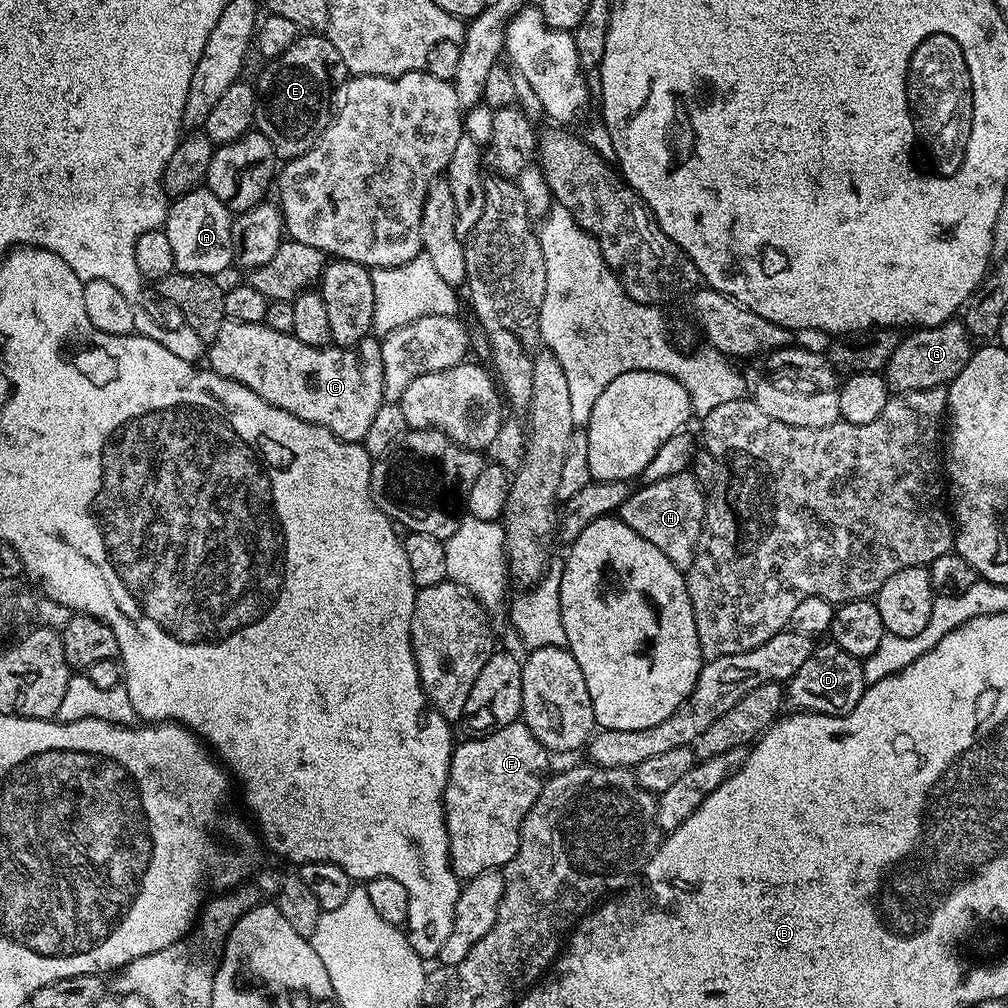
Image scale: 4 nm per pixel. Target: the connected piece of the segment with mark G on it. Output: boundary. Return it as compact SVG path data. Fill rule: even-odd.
M956 318L938 325L937 328L918 328L909 331L907 335L901 339L898 350L890 354L890 362L882 373L893 393L927 390L951 384L974 351L968 331Z

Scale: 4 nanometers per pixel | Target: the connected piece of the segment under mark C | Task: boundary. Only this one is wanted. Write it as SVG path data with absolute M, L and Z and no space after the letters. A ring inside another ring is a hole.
M225 319L216 337L207 345L206 364L218 375L254 390L254 394L258 394L258 398L262 398L267 404L273 404L294 414L294 418L322 426L339 440L360 442L363 441L366 430L370 430L374 414L378 414L378 410L386 401L382 350L379 346L372 346L369 352L364 352L361 356L358 353L359 351L351 348L306 346L306 342L302 342L291 332L270 330L263 323L247 324Z

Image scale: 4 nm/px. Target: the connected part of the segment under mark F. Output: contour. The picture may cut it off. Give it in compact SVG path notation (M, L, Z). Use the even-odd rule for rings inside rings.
M517 722L497 732L468 738L465 744L457 743L452 750L448 784L444 788L444 810L448 826L448 857L457 877L471 878L483 872L503 869L504 865L518 854L520 827L538 794L544 788L544 781L550 775L548 749L530 734L528 727Z

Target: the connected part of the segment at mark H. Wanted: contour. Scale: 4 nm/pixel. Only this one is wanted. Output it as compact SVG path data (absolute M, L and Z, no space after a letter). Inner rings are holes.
M691 471L674 474L674 478L662 478L658 482L650 482L633 491L618 516L634 530L634 534L642 534L646 542L658 546L670 562L681 570L688 569L694 562L694 554L698 546L698 538L702 534L704 514L706 511L706 492L700 483L692 477Z

